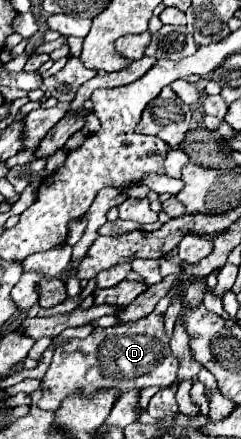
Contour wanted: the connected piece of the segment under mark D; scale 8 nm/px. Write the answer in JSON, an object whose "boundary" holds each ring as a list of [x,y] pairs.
{"boundary":[[[148,314],[136,322],[126,322],[116,328],[96,328],[84,340],[68,340],[64,346],[58,346],[46,376],[42,378],[42,398],[38,406],[42,410],[56,410],[64,396],[74,390],[84,390],[92,394],[102,388],[116,388],[120,394],[132,388],[148,386],[170,386],[176,380],[178,360],[170,352],[170,338],[164,334],[164,316]]]}

